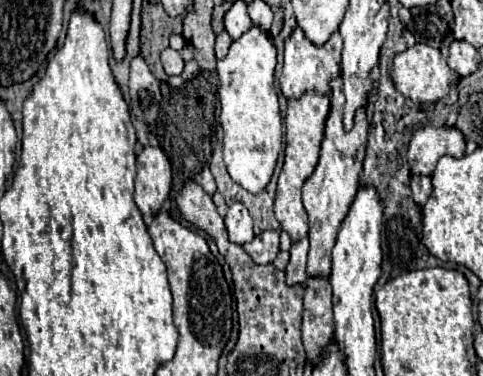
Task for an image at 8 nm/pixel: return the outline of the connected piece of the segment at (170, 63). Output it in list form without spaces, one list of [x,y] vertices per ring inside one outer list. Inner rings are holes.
[[[165,48],[163,50],[161,62],[163,62],[163,68],[165,68],[167,74],[181,74],[183,72],[183,58],[173,48]]]

